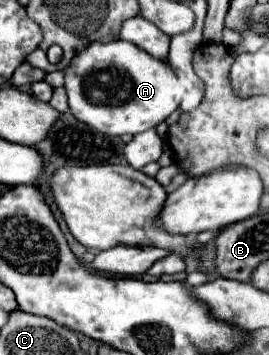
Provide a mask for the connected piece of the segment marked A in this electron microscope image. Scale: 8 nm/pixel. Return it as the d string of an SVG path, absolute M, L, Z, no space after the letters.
M130 41L90 43L64 67L64 89L70 113L106 135L136 135L162 123L180 107L184 87L164 61L150 57Z

